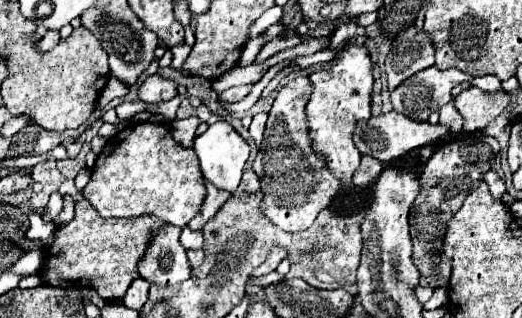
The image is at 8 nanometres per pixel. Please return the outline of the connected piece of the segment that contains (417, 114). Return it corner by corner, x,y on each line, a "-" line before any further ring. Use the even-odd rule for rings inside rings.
430,66
426,70
420,70
416,72
412,78
404,80
394,92
392,92
392,106
398,114
404,114
412,120
420,120
420,122
426,122
428,116
432,112
438,112
444,104
448,104
452,100
452,88
454,84
460,84
460,82
470,82
474,86
478,86
480,90
484,92
500,92
502,90
502,82
496,78
496,76
480,76
480,78
472,78
472,76
466,76
464,72
456,70
456,68
448,68
448,70
438,70
436,66

